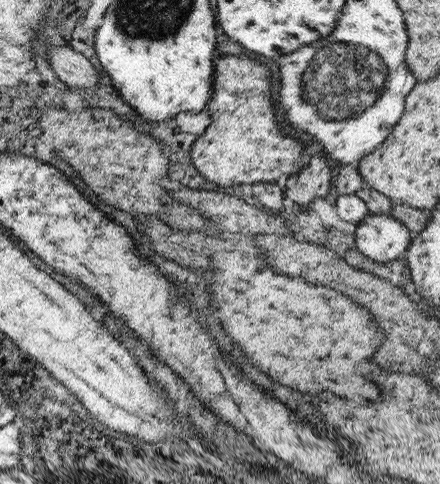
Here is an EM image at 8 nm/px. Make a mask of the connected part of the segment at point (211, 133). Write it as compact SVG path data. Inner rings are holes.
M240 53L214 57L212 91L204 106L211 117L211 124L205 131L194 137L191 143L191 162L203 178L221 187L236 187L240 184L275 183L297 174L303 167L303 154L299 142L291 134L281 134L275 106L271 100L271 70L267 64L253 60Z

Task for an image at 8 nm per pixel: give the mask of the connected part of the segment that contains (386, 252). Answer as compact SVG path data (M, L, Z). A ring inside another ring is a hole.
M367 213L354 230L355 248L367 258L389 264L410 243L409 229L390 214Z

